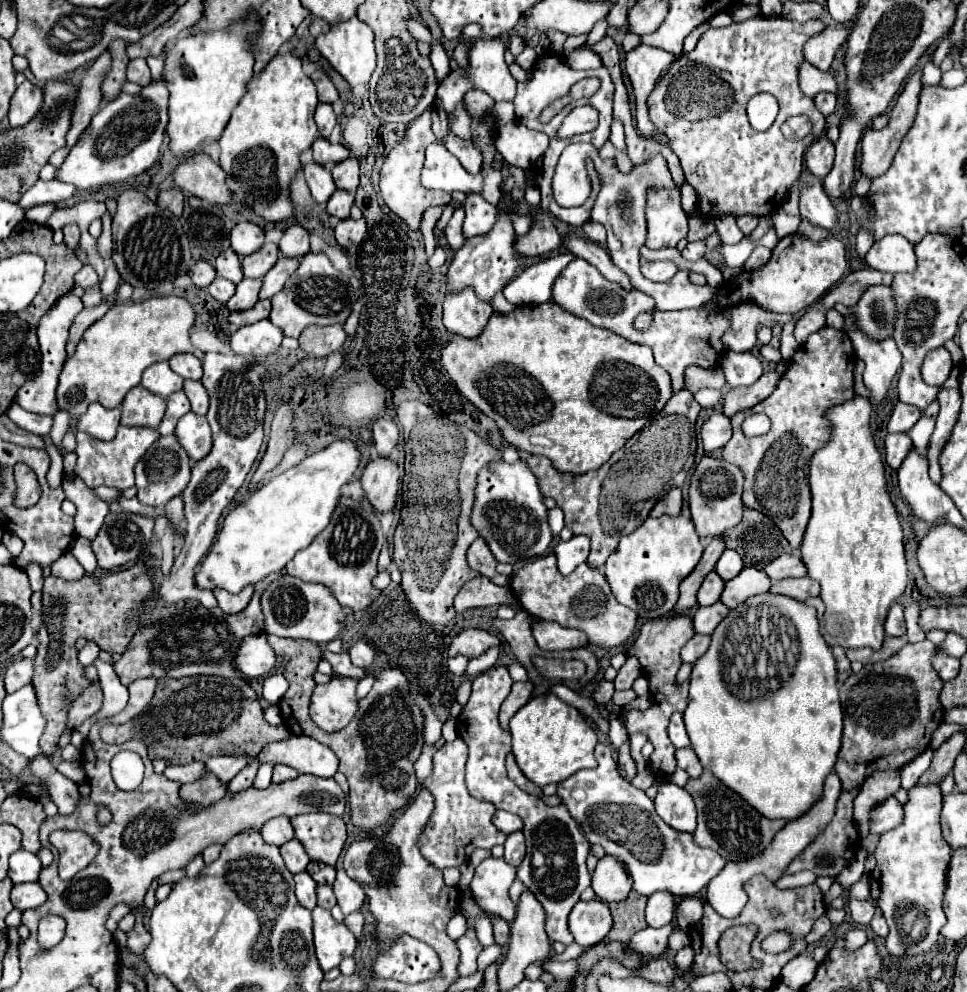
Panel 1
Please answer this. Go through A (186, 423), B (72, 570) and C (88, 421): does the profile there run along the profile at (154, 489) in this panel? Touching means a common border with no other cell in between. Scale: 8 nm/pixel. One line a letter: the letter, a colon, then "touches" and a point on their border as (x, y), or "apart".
A: touches (183, 447)
B: apart
C: apart

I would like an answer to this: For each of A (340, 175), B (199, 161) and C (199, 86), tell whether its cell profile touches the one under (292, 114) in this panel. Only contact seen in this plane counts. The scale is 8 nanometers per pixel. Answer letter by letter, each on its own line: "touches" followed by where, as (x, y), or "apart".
A: apart
B: touches (226, 178)
C: touches (235, 106)

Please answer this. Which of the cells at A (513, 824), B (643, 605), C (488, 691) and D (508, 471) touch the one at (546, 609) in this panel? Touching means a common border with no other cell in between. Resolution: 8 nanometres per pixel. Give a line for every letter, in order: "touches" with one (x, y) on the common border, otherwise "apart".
A: apart
B: touches (615, 595)
C: apart
D: touches (532, 559)

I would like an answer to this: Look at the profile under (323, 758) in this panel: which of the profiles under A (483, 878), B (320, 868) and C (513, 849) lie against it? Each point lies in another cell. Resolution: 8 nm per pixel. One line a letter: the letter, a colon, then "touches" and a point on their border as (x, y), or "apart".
A: apart
B: apart
C: apart

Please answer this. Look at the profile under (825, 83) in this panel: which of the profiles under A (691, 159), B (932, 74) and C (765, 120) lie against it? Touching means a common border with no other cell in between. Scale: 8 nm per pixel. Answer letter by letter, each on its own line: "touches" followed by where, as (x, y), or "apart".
A: touches (799, 84)
B: apart
C: apart

